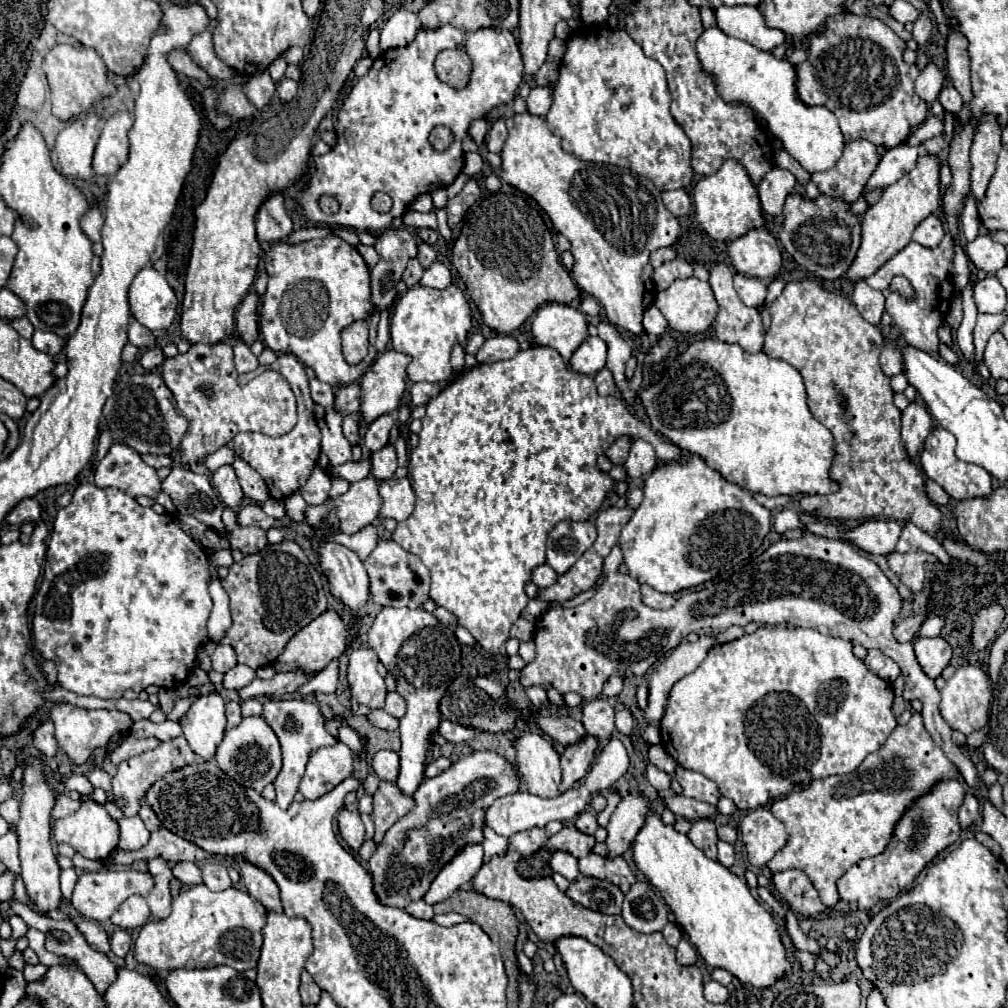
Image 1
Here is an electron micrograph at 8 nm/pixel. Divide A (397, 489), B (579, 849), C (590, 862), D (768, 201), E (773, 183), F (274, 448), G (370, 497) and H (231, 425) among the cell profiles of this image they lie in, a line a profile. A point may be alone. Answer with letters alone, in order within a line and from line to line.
A
B
C
D E
F
G
H

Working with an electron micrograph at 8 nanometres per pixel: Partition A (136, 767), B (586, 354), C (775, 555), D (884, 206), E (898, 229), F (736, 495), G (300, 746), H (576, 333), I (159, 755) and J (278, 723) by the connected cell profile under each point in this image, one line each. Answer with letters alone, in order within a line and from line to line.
A I
B
C
D E
F
G J
H

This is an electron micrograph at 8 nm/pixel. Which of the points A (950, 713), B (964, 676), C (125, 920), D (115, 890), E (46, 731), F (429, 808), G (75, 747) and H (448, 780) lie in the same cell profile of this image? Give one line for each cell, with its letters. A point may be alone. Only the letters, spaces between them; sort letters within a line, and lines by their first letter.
A B
C
D
E
F H
G

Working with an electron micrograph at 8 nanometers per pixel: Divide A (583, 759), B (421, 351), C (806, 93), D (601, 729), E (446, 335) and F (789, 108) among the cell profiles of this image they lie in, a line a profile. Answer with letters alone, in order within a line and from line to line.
A
B E
C
D
F

